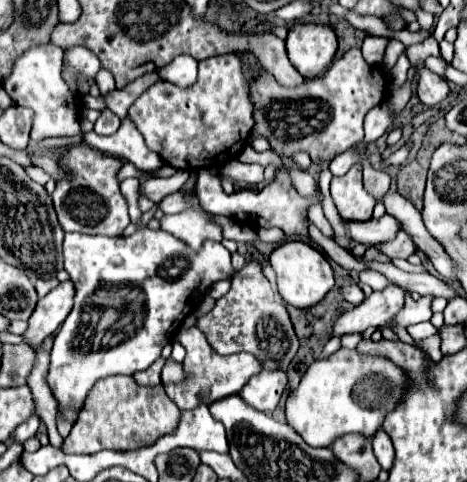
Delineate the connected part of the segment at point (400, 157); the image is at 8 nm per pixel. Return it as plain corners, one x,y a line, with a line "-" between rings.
411,145
402,146
399,150
394,152
388,158
383,159
383,162
386,165
394,165
394,166
402,165
407,159
410,148
411,148

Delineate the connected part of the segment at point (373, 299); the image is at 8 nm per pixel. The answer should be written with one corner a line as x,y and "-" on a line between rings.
390,286
382,292
372,292
362,304
338,316
332,328
332,336
360,334
370,326
376,328
378,324
386,324
392,320
392,316
396,316
398,308
402,308
402,302
404,290
398,286

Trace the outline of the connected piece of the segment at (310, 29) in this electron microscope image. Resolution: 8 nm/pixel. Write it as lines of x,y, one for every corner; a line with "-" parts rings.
296,24
288,32
286,50
292,66
306,80
312,80
330,68
338,50
338,42
330,26

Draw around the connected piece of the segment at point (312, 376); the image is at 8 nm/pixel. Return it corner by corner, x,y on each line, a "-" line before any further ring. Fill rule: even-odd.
340,348
326,360
310,364
300,386
292,390
286,400
286,422
314,448
330,446
336,436
348,432
362,432
370,438
382,426
386,412
402,400
404,390
406,376
402,376
402,370
394,368
390,360

